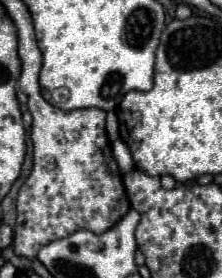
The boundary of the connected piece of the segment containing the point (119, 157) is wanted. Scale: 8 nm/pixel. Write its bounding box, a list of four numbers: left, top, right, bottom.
[111,144,133,174]

